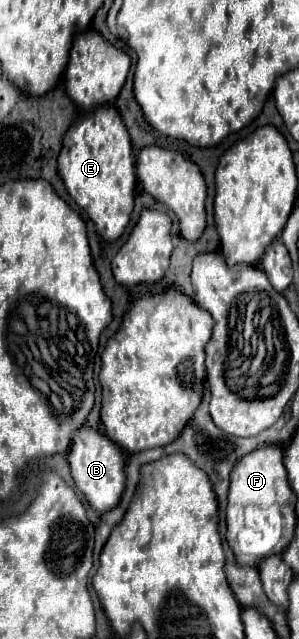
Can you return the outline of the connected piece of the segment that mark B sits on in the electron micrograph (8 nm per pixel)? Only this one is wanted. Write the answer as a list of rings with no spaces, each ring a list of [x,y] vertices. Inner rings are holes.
[[[82,426],[76,432],[76,438],[70,446],[68,462],[72,468],[72,478],[76,482],[76,488],[84,494],[86,502],[98,514],[112,510],[120,502],[120,496],[124,492],[124,484],[126,484],[126,472],[124,472],[126,458],[124,458],[124,452],[106,434],[98,432],[96,428]]]

